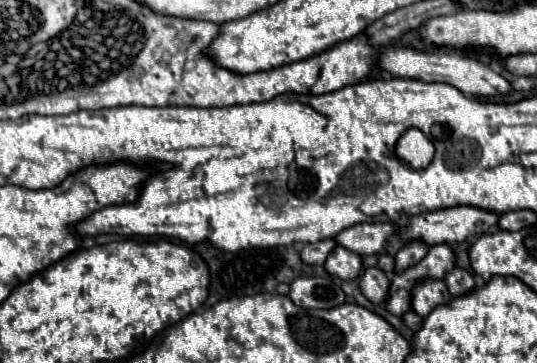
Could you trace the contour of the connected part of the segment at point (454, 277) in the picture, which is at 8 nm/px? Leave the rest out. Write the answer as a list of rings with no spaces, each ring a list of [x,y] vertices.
[[[454,267],[454,269],[444,277],[444,283],[446,283],[446,287],[448,287],[448,291],[450,291],[452,297],[464,295],[464,293],[468,293],[468,291],[472,291],[472,289],[476,287],[472,275],[470,275],[468,271],[460,269],[460,267]]]

